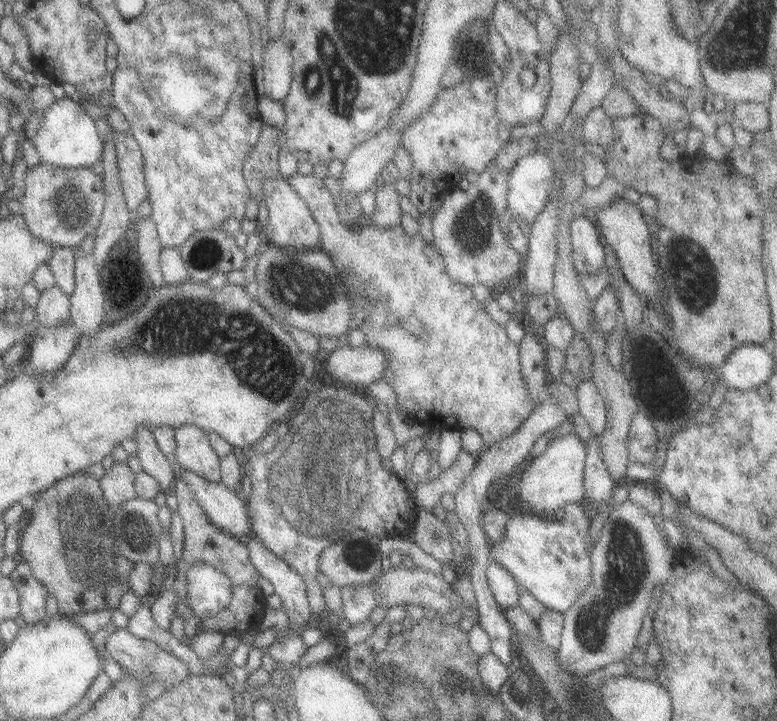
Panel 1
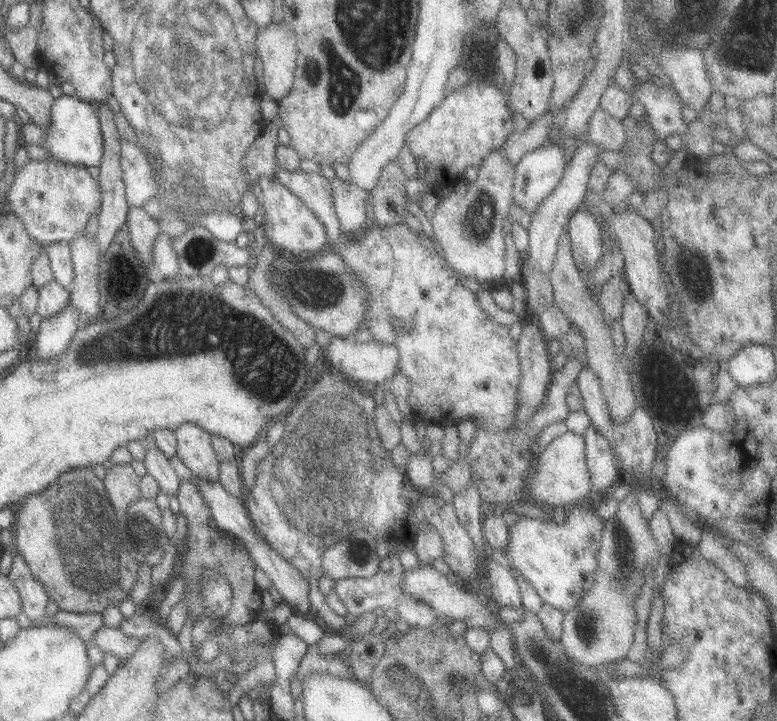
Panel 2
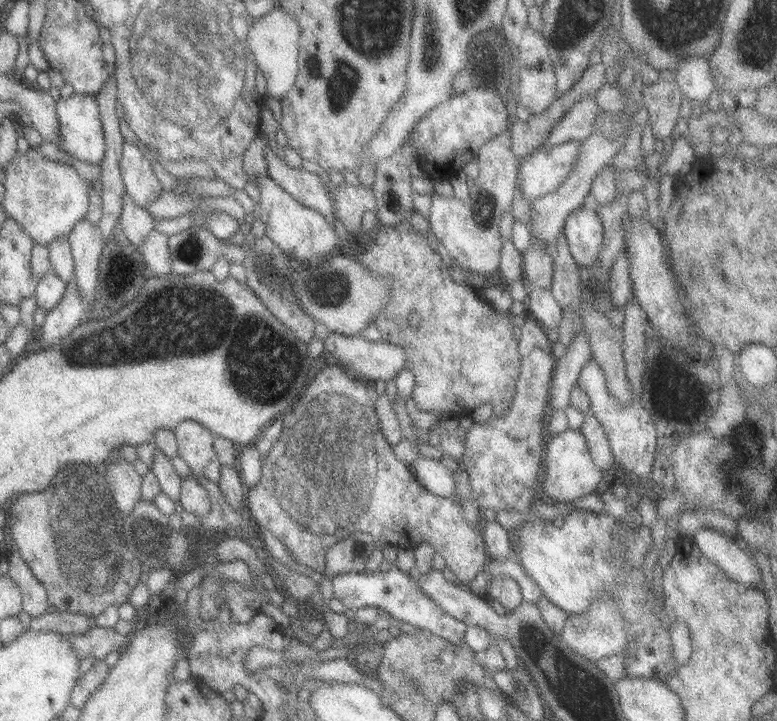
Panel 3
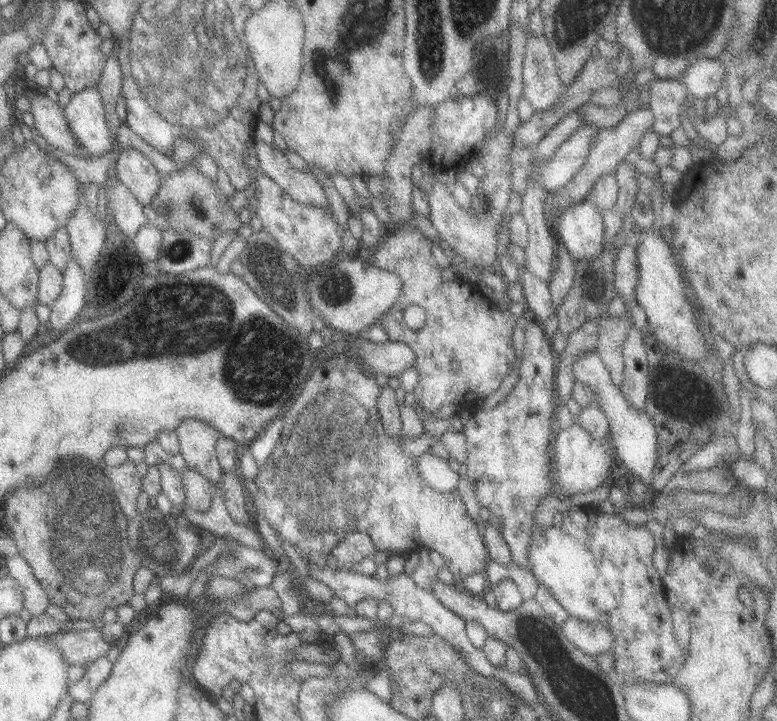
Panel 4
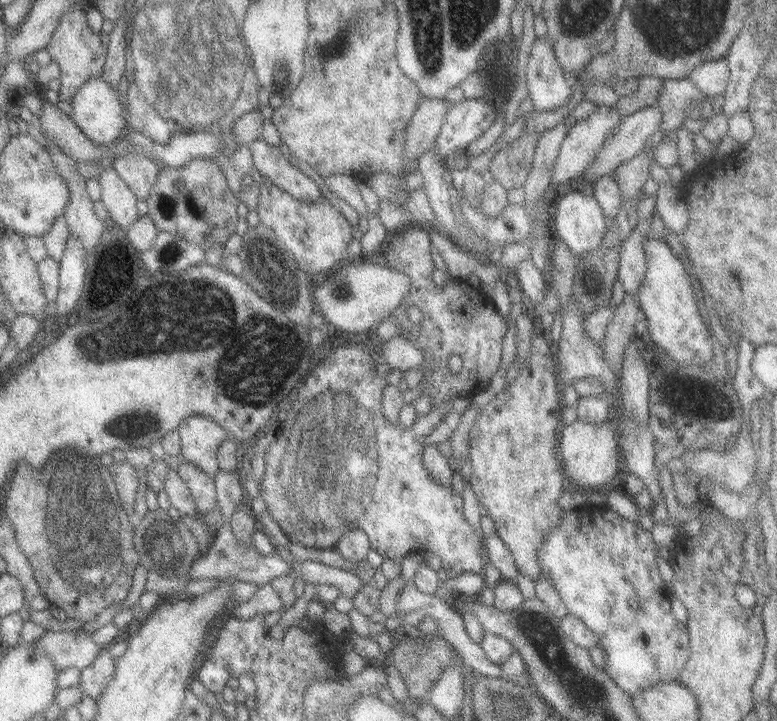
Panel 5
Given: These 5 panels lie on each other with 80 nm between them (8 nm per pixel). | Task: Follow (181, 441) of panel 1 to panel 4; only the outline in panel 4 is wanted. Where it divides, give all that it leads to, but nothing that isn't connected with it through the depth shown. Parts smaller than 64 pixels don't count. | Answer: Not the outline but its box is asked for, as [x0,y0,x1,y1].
[173,418,223,484]

